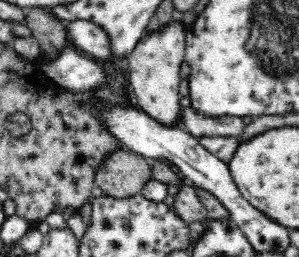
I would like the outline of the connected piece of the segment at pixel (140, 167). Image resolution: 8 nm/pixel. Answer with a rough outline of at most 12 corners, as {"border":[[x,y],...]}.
{"border":[[122,148],[107,154],[94,184],[113,198],[135,196],[149,161]]}

